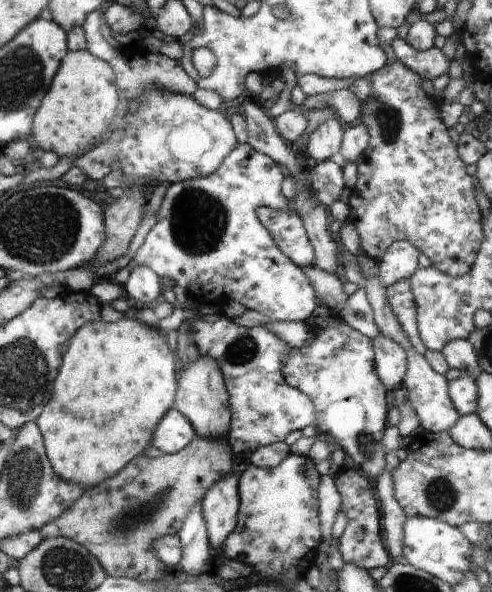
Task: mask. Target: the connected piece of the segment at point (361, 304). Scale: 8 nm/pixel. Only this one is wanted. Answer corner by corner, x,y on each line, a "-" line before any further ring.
358,286
354,294
349,296
348,302
342,309
338,310
339,318
346,322
354,330
361,332
370,340
379,335
379,328
376,326
373,310
368,302
365,286

